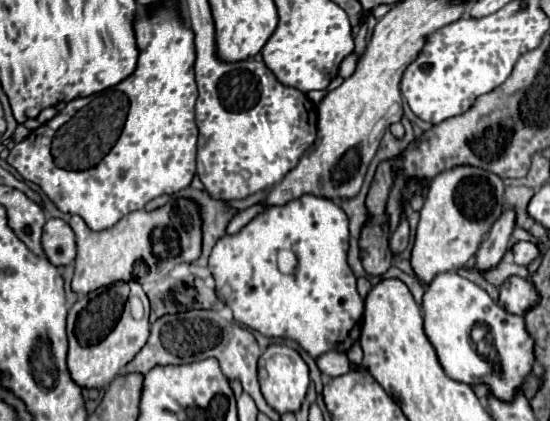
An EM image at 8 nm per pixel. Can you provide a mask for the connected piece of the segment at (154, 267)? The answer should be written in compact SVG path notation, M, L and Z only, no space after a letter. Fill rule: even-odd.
M178 198L176 206L170 206L168 202L152 212L146 212L146 210L130 212L126 218L118 220L112 228L106 228L100 232L90 230L80 216L72 216L70 228L76 234L76 246L78 246L74 278L72 278L72 290L78 294L88 294L90 290L114 284L118 280L122 282L138 280L140 284L156 282L156 280L162 280L176 264L182 264L182 262L190 264L198 260L202 254L202 216L200 216L200 206L192 198Z

